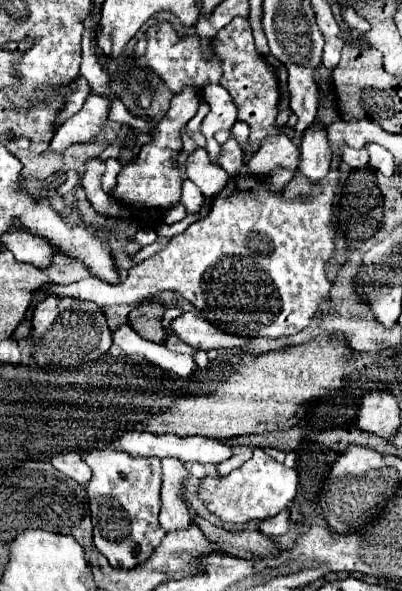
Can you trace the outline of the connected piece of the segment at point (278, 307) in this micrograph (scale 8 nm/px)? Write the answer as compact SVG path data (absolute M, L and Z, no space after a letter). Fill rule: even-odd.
M333 158L331 170L325 180L311 184L303 176L295 176L283 192L273 194L269 192L267 184L257 176L237 176L231 178L229 184L211 200L211 210L203 220L191 224L181 236L169 240L169 244L149 256L147 260L139 262L129 270L129 276L123 284L111 286L101 282L95 276L83 278L79 282L67 286L43 286L33 292L31 306L37 306L45 300L45 296L59 296L59 298L77 298L89 300L97 306L113 306L113 304L141 304L141 300L151 298L159 292L173 290L185 296L211 324L221 328L223 332L235 336L291 336L307 328L311 322L317 306L325 302L331 282L325 276L325 264L333 254L333 196L337 184L337 166L339 158Z

